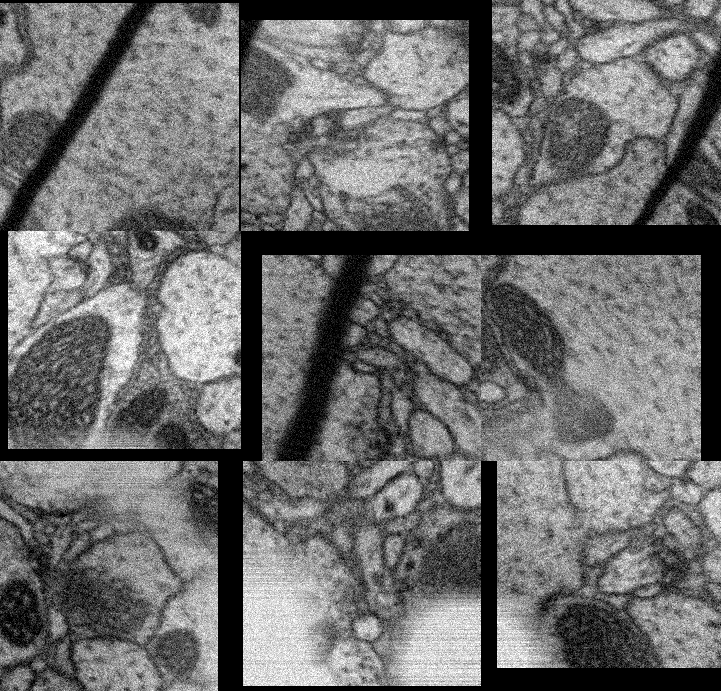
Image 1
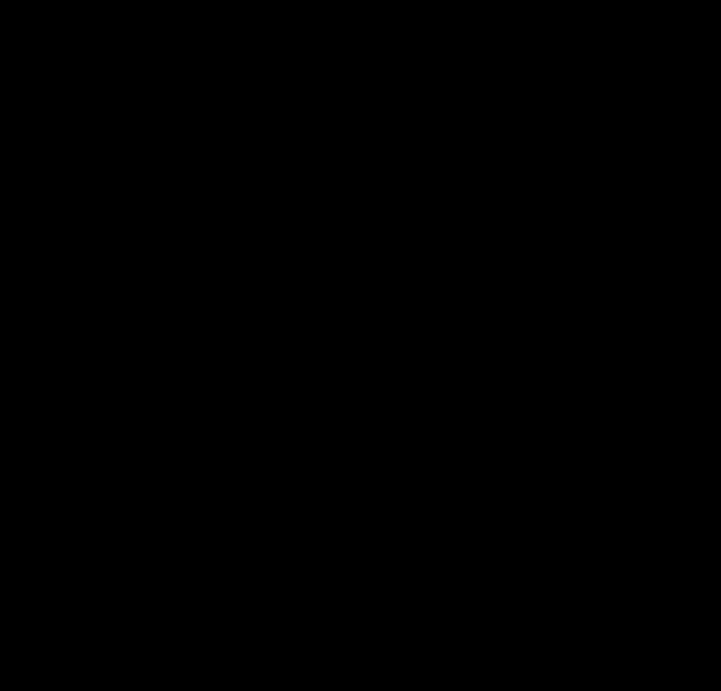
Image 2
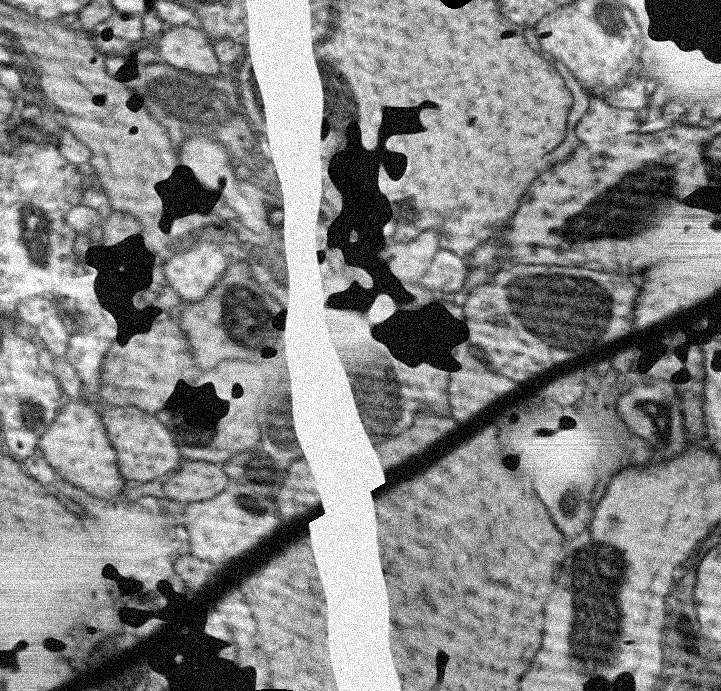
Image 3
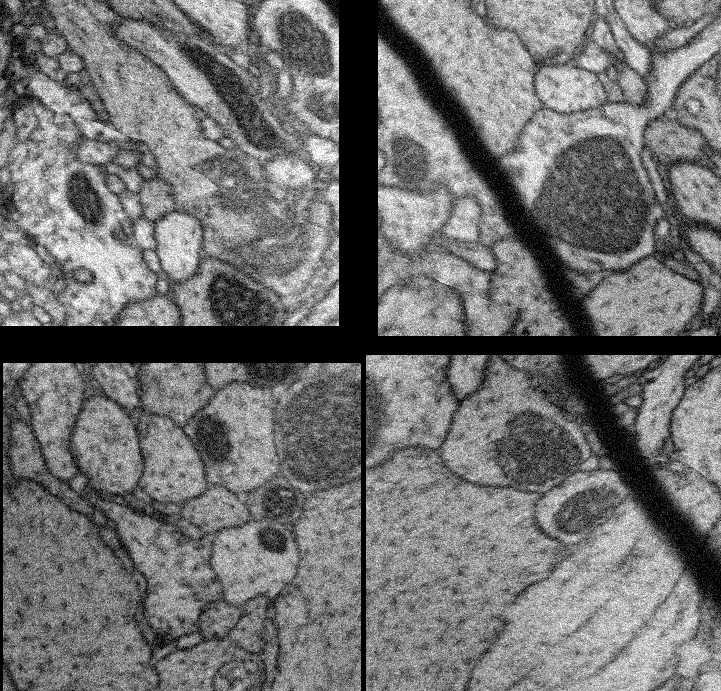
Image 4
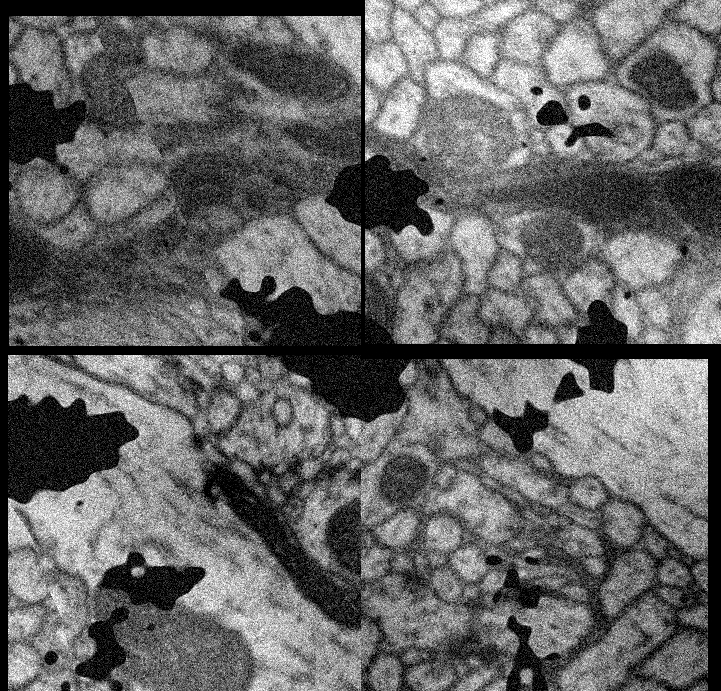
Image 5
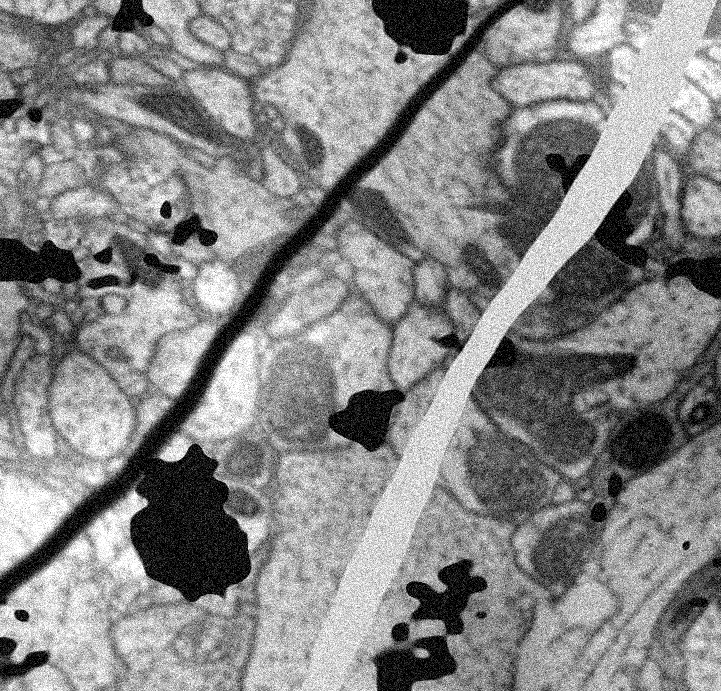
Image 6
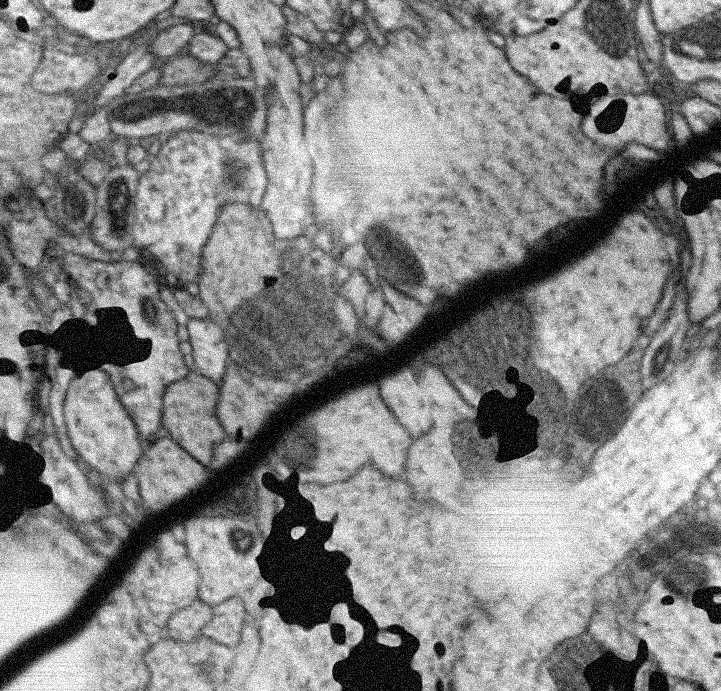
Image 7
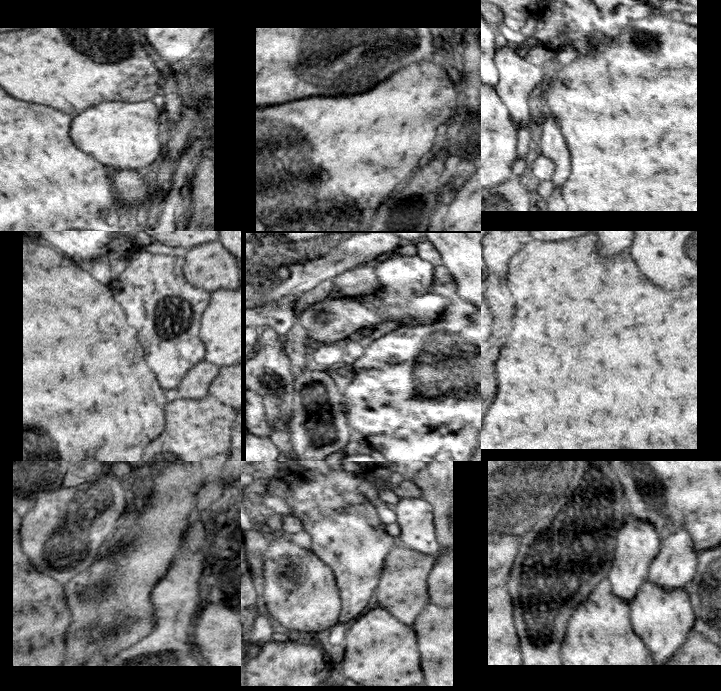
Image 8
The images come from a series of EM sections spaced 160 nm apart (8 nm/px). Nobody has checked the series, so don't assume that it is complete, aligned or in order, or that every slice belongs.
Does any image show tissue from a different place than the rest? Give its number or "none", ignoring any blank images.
5

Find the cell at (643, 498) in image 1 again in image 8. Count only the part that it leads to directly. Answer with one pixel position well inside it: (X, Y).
(302, 591)

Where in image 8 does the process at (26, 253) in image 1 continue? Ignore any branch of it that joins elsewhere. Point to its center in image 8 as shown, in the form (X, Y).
(63, 531)

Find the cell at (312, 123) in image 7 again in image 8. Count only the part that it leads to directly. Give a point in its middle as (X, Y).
(521, 80)

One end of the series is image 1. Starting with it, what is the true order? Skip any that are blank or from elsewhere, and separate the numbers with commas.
1, 3, 4, 6, 7, 8

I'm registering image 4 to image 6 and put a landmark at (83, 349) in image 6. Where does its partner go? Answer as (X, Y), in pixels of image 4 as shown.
(94, 369)

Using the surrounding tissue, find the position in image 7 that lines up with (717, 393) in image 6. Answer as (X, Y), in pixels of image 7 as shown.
(667, 357)

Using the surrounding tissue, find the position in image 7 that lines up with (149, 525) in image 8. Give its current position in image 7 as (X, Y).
(588, 529)

